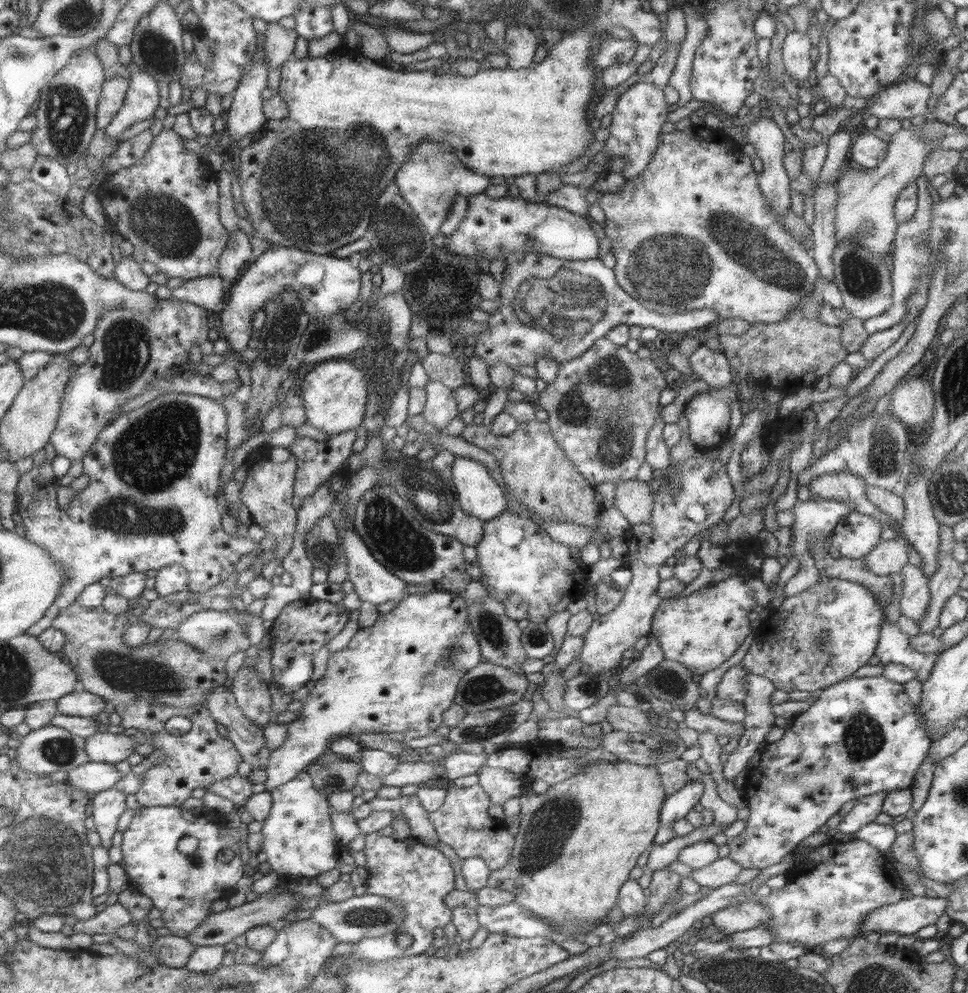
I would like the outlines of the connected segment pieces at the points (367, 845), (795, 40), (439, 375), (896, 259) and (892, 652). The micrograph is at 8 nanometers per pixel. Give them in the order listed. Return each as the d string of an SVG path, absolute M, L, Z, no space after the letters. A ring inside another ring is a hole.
M377 831L364 836L362 853L365 858L364 868L368 872L366 894L387 897L387 900L397 902L403 908L403 923L395 933L359 941L345 962L387 962L395 958L425 953L434 941L432 931L451 924L452 910L442 902L443 897L454 889L453 869L447 857L434 845L423 844L414 837L397 840L379 836ZM401 933L411 937L411 944L407 949L399 948L395 944L395 937Z
M792 31L784 36L782 44L782 61L786 78L795 80L797 86L802 86L814 63L809 60L811 43L806 33Z
M429 352L421 364L429 379L438 380L451 390L459 388L467 379L463 364L451 354Z
M923 174L914 180L916 186L916 209L913 213L913 218L898 224L891 244L890 259L888 260L891 265L892 305L884 314L862 321L868 334L873 334L901 322L907 312L907 297L916 291L918 278L928 270L932 250L929 245L922 241L924 240L924 234L931 229L932 201L927 191L928 181Z
M883 618L881 621L878 639L873 654L880 664L902 664L915 671L915 680L921 684L931 670L937 654L921 654L909 644L909 635L905 635L897 623L888 622Z

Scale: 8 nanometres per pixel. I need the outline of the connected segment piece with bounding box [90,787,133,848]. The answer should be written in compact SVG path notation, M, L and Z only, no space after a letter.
M113 787L95 794L92 799L90 813L95 822L95 830L101 836L101 844L111 848L111 838L117 832L117 824L121 814L132 806L132 798Z

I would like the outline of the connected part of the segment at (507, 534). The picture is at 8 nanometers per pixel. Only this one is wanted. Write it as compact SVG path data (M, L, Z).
M505 510L499 516L484 521L481 540L474 548L481 571L480 583L486 588L488 596L502 604L505 616L511 620L526 618L534 623L543 623L555 612L565 610L569 602L582 598L586 592L587 568L580 560L580 550L554 542L543 527L520 514L513 515Z

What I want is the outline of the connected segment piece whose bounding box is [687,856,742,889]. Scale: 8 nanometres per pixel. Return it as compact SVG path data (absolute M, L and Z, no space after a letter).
M728 856L723 858L717 857L711 864L703 868L693 869L691 875L687 878L691 878L699 886L707 886L709 889L714 889L734 882L741 869L742 866L732 861Z

